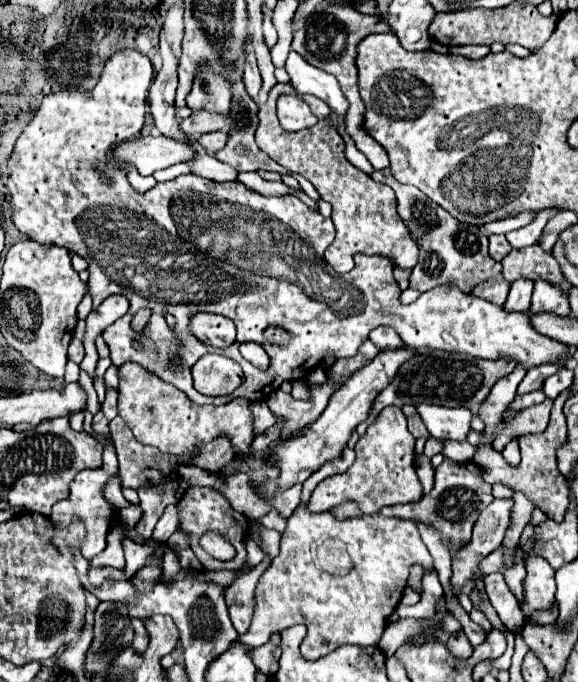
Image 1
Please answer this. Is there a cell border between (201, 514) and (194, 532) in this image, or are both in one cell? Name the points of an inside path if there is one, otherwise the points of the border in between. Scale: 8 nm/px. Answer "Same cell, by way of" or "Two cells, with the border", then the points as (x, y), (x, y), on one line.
Same cell, by way of (199, 530)

